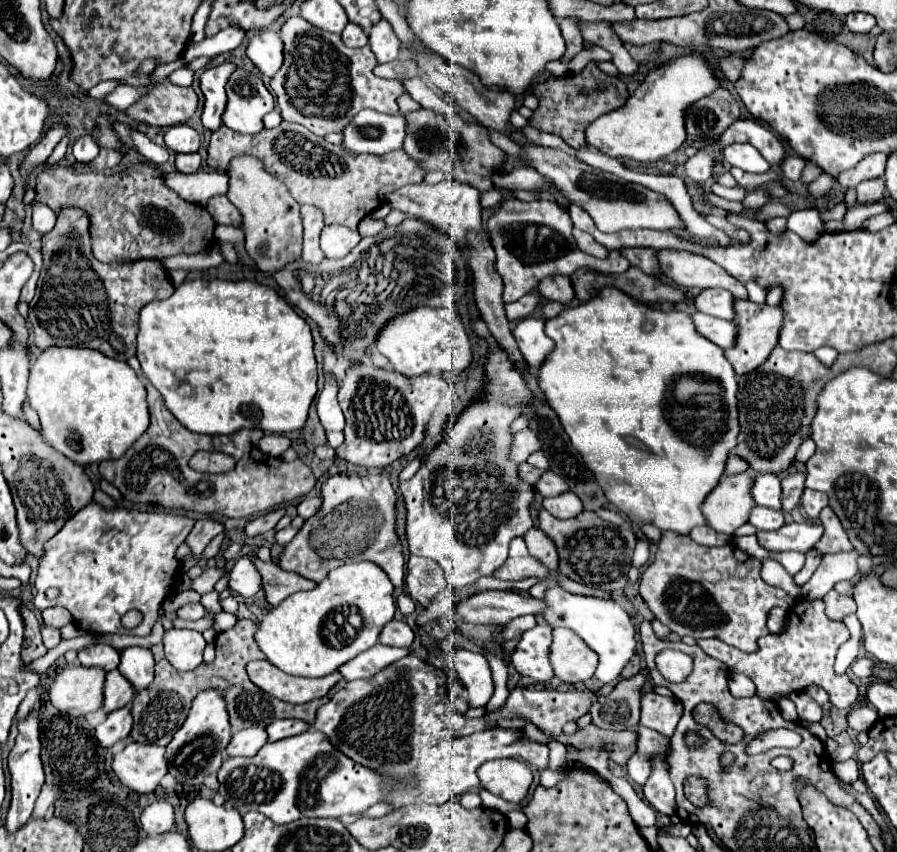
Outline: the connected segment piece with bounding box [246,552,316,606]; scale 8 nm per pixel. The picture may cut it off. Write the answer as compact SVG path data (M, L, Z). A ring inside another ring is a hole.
M250 552L246 556L254 562L256 570L262 576L262 588L264 588L264 594L266 594L266 602L270 606L278 606L288 594L294 594L294 592L300 592L300 590L312 590L316 586L316 582L302 578L300 574L286 572L274 562L260 562L254 552Z

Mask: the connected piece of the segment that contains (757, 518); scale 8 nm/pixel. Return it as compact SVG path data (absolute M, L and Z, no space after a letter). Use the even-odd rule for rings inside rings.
M754 506L750 512L748 522L756 530L778 530L784 524L784 514L780 510L770 510L762 506Z

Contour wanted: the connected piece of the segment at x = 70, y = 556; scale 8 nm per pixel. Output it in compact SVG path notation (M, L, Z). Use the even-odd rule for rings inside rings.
M90 502L90 506L84 506L66 526L46 542L44 556L40 560L38 576L36 576L36 590L34 606L38 610L44 610L48 606L62 606L70 610L76 626L90 632L90 634L134 634L134 636L150 636L152 626L158 618L158 606L160 602L176 588L180 562L174 558L176 548L186 540L194 526L192 518L186 518L182 514L172 512L138 512L138 510L126 510L116 508L112 512L102 510L96 502ZM56 590L58 594L54 598L48 598L46 592ZM128 610L140 610L144 614L144 620L138 628L124 628L120 618Z

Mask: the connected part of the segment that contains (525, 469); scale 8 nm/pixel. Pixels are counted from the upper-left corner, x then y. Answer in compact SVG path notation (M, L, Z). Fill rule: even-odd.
M522 462L522 464L520 464L520 470L522 470L522 478L526 478L530 484L536 484L538 478L546 472L546 470L540 470L540 468L530 466L528 462Z

